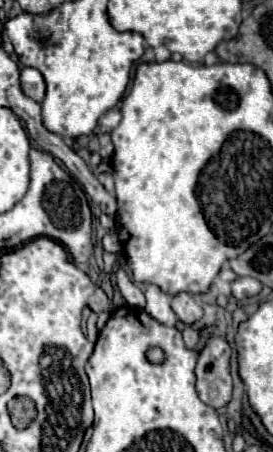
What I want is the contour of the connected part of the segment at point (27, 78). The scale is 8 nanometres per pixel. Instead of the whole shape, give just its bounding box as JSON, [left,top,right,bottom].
[21,68,45,102]

